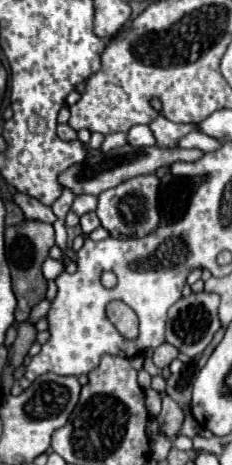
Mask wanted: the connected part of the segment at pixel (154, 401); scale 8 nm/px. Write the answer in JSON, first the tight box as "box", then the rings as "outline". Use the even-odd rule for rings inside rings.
{"box":[145,389,161,415],"outline":[[[145,389],[145,405],[151,415],[157,415],[161,411],[161,395],[153,389]]]}

